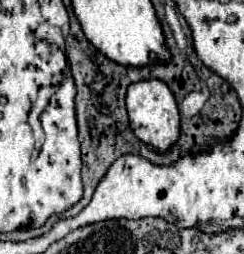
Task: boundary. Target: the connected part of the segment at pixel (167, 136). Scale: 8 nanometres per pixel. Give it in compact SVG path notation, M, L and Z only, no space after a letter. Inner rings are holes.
M163 81L133 83L127 91L127 111L129 111L129 121L131 121L131 129L135 137L151 145L157 153L165 153L177 143L181 135L179 109L177 109L171 89Z

